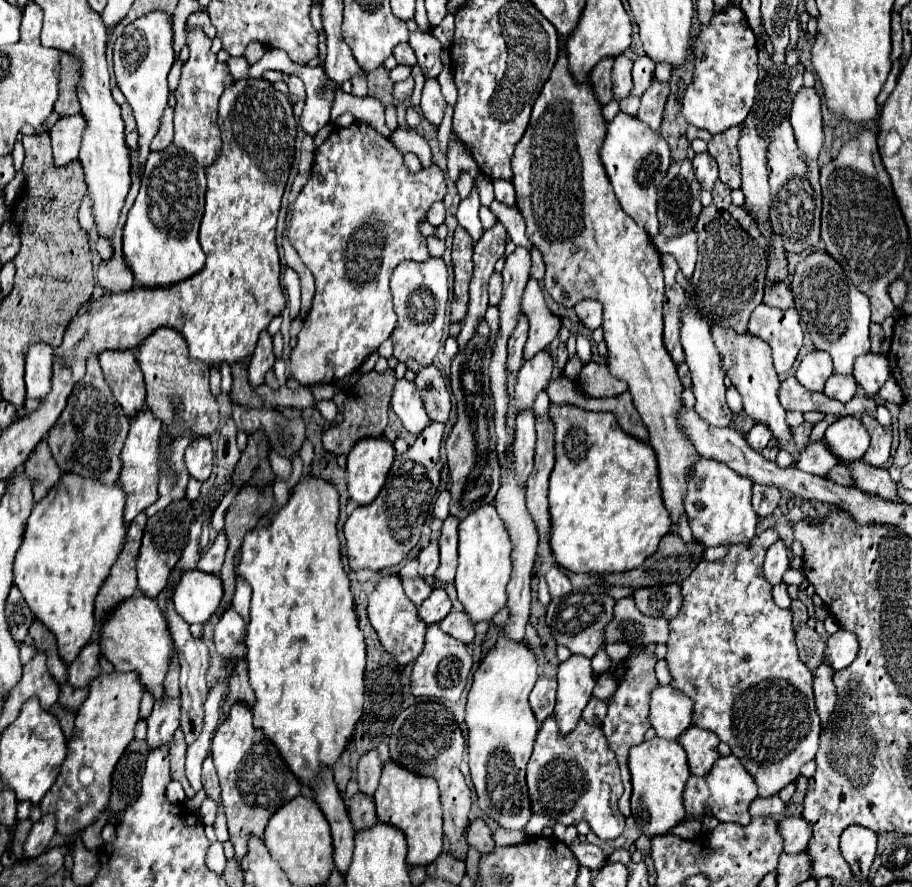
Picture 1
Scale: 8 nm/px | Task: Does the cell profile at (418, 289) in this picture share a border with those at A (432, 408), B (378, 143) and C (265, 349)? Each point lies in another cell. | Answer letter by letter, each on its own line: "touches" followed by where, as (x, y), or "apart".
A: touches (424, 367)
B: touches (391, 291)
C: apart

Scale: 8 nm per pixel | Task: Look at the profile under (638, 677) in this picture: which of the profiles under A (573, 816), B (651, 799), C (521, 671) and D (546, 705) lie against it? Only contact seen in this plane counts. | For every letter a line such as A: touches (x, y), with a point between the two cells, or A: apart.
A: touches (612, 751)
B: touches (631, 776)
C: apart
D: apart

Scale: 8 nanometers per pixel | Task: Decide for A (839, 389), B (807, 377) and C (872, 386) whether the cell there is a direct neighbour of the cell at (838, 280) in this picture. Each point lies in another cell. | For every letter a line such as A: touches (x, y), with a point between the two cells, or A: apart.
A: touches (842, 374)
B: touches (830, 357)
C: touches (855, 359)

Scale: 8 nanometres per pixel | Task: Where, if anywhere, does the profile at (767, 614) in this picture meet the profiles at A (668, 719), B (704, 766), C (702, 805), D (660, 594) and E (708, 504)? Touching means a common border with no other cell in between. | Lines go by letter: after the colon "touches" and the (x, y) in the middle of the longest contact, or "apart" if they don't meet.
A: touches (690, 699)
B: touches (709, 730)
C: touches (746, 771)
D: touches (681, 603)
E: touches (742, 542)

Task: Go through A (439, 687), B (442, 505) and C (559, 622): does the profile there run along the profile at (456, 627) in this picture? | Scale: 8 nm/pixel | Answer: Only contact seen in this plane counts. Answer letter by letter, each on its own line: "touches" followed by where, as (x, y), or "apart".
A: touches (452, 636)
B: apart
C: apart

